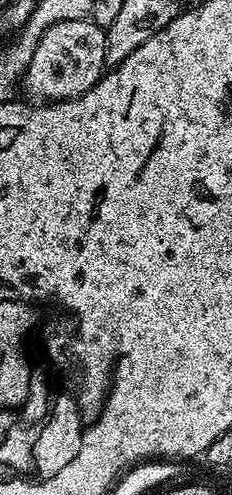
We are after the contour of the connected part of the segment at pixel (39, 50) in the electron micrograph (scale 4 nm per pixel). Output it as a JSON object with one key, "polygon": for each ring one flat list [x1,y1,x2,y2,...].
{"polygon":[[89,18,64,20,60,24,52,24,52,28,48,28,44,32,44,36,36,44,34,55,32,56,32,64,28,64,28,68,26,69,24,87,26,86,28,93,34,94,38,90,39,82,50,93,47,95,53,96,55,99,79,98,81,94,91,90,102,79,102,75,106,69,105,29,97,26]]}

